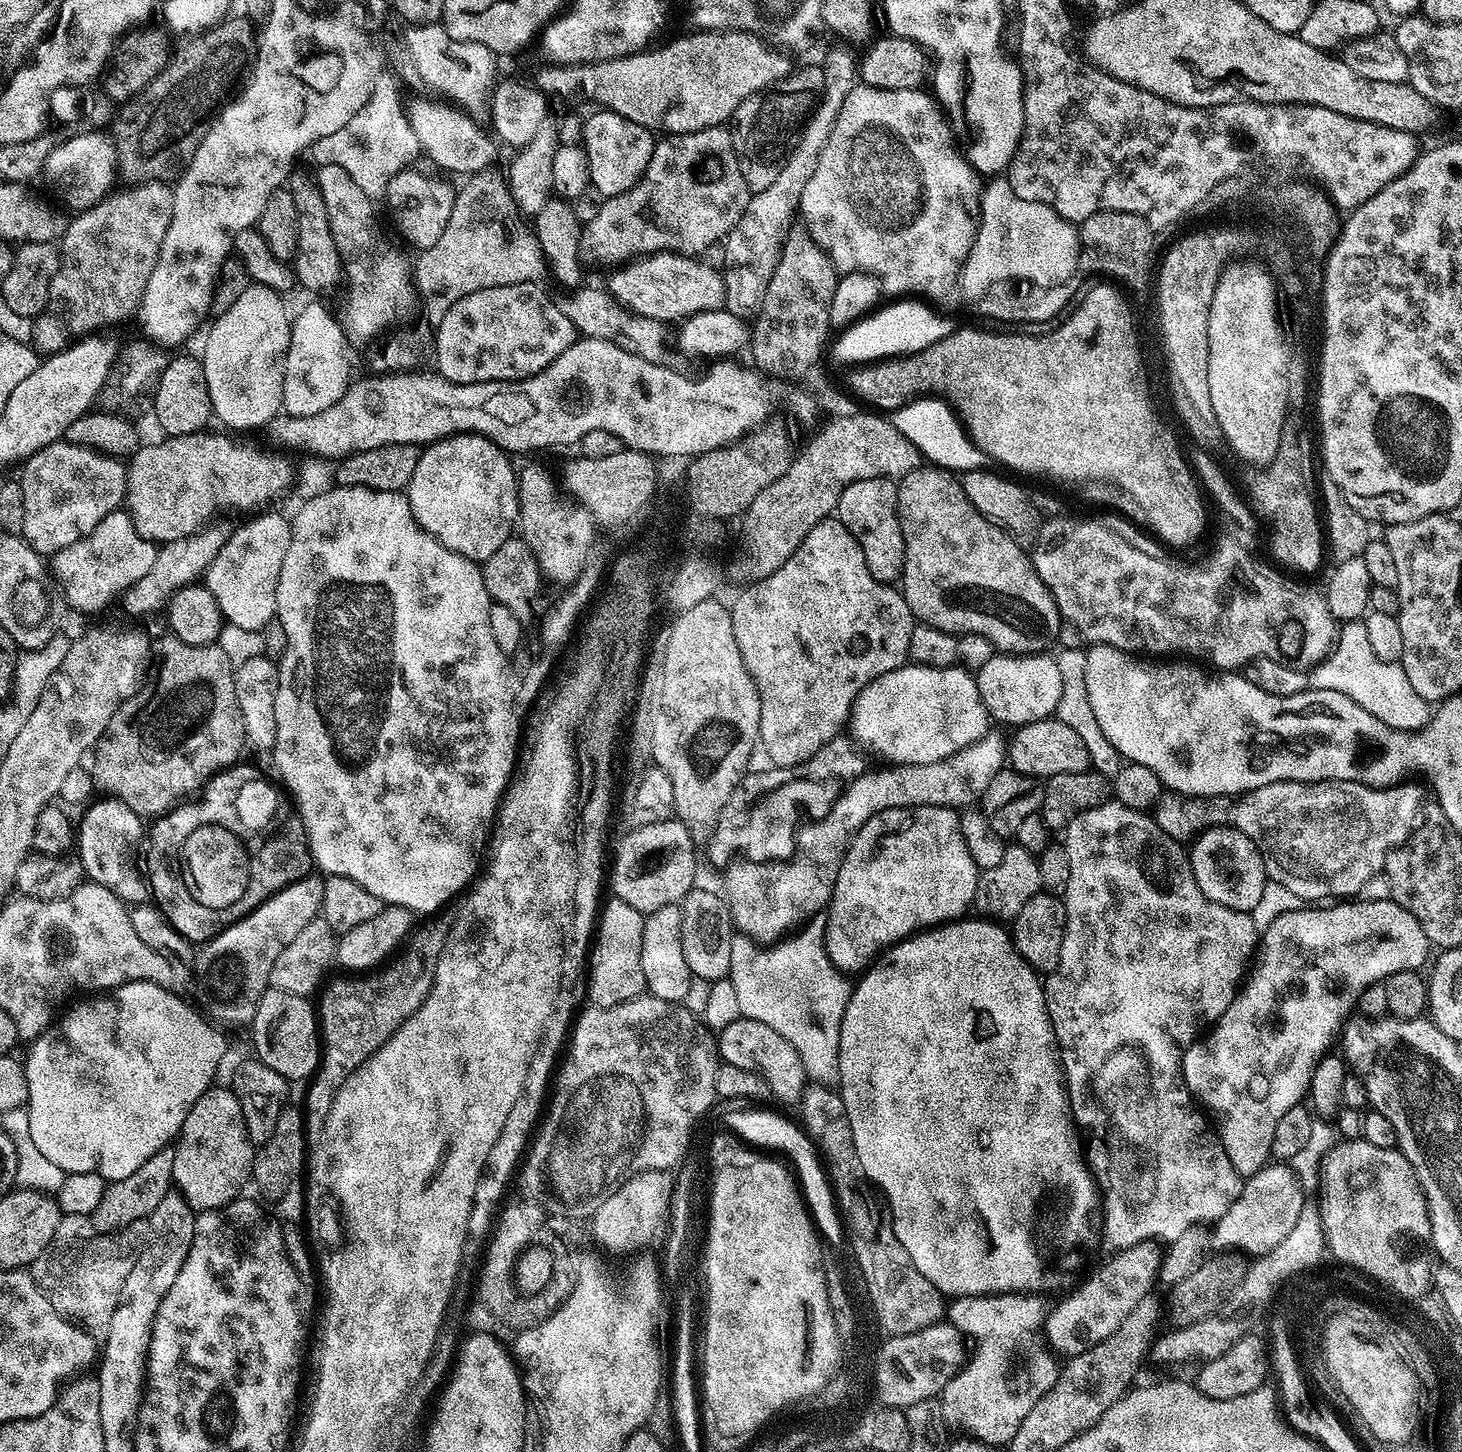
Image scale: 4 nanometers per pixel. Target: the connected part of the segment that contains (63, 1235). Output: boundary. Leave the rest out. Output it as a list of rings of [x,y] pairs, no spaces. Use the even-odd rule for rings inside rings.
[[[65,1215],[50,1246],[31,1264],[30,1271],[36,1285],[61,1316],[88,1330],[104,1330],[122,1301],[126,1278],[134,1270],[145,1241],[143,1223],[131,1224],[119,1232],[98,1232],[90,1230],[85,1217]]]

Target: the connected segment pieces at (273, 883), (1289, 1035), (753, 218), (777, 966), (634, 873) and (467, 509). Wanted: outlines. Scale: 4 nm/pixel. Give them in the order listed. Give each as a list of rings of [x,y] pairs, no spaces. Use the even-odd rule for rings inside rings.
[[[297,821],[288,823],[274,836],[269,835],[250,860],[248,867],[247,888],[242,896],[229,907],[212,908],[199,903],[191,891],[180,882],[180,878],[171,874],[168,878],[168,904],[164,904],[164,896],[154,896],[155,905],[161,915],[169,923],[169,927],[179,933],[187,941],[204,942],[216,935],[220,926],[227,926],[234,921],[248,916],[257,906],[266,901],[276,892],[281,892],[286,886],[307,877],[314,868],[312,851],[308,845],[308,832]]]
[[[1352,898],[1347,902],[1333,904],[1336,904],[1333,908],[1324,908],[1328,906],[1305,906],[1302,910],[1294,910],[1290,914],[1282,914],[1278,918],[1274,918],[1274,922],[1270,922],[1270,926],[1263,929],[1258,940],[1258,947],[1254,953],[1254,963],[1251,965],[1246,979],[1241,983],[1236,997],[1230,1002],[1230,1006],[1226,1006],[1226,1010],[1219,1020],[1215,1021],[1214,1026],[1209,1027],[1212,1029],[1208,1033],[1205,1031],[1203,1035],[1193,1040],[1189,1048],[1184,1049],[1184,1057],[1182,1058],[1184,1084],[1193,1097],[1213,1117],[1215,1117],[1214,1115],[1217,1116],[1214,1124],[1218,1129],[1222,1146],[1230,1158],[1230,1166],[1234,1166],[1234,1170],[1242,1178],[1253,1176],[1258,1170],[1262,1170],[1265,1164],[1269,1163],[1272,1155],[1272,1143],[1274,1142],[1274,1126],[1278,1126],[1278,1118],[1282,1118],[1282,1114],[1286,1114],[1286,1110],[1290,1110],[1290,1106],[1301,1103],[1309,1095],[1311,1074],[1316,1064],[1331,1049],[1328,1047],[1334,1044],[1338,1033],[1343,1029],[1345,1020],[1349,1019],[1349,1016],[1353,1013],[1353,1011],[1351,1012],[1352,1008],[1354,1010],[1357,1007],[1362,990],[1366,986],[1384,981],[1390,974],[1398,974],[1402,970],[1414,972],[1423,969],[1424,963],[1426,963],[1425,965],[1429,963],[1428,948],[1430,949],[1430,941],[1426,930],[1422,930],[1422,922],[1418,922],[1418,918],[1414,918],[1414,914],[1410,914],[1410,910],[1402,907],[1397,900],[1391,898],[1386,900]]]
[[[832,48],[824,56],[822,67],[826,77],[824,97],[816,105],[816,110],[804,128],[798,146],[784,161],[782,170],[766,190],[755,193],[749,204],[743,205],[740,219],[733,226],[723,241],[724,268],[722,275],[725,286],[723,307],[733,314],[745,314],[759,309],[764,300],[766,290],[770,286],[770,278],[780,258],[782,241],[789,231],[788,219],[794,216],[800,203],[800,195],[810,174],[813,173],[820,149],[828,141],[832,123],[836,120],[838,110],[848,91],[854,87],[854,60],[844,48]]]
[[[820,914],[813,916],[816,917],[801,932],[793,931],[784,939],[769,943],[767,946],[743,934],[733,935],[728,979],[734,986],[741,1016],[766,1022],[766,1026],[778,1030],[778,1034],[782,1034],[782,1038],[786,1038],[786,1042],[790,1042],[790,1046],[798,1050],[798,1056],[802,1058],[802,1066],[809,1081],[836,1086],[840,1082],[838,1046],[842,1014],[852,996],[853,985],[849,977],[836,968],[829,956],[825,944],[825,917],[823,915],[820,917]]]
[[[675,818],[654,822],[653,824],[642,824],[633,827],[633,829],[633,832],[628,832],[621,838],[620,845],[616,848],[616,861],[613,864],[611,861],[610,864],[611,895],[622,902],[630,902],[630,906],[634,906],[634,910],[645,914],[654,910],[662,910],[662,906],[680,904],[685,894],[697,883],[696,847],[698,847],[698,844],[691,830],[681,820]],[[659,852],[665,852],[664,861],[653,872],[644,872],[644,859],[647,856],[656,856]]]
[[[461,434],[459,436],[448,436],[445,440],[437,440],[436,443],[427,445],[421,451],[418,466],[414,466],[414,474],[410,478],[406,489],[408,505],[418,522],[418,526],[424,532],[429,532],[442,546],[454,550],[466,556],[468,560],[483,562],[502,546],[505,538],[511,537],[514,532],[513,518],[520,515],[520,498],[519,495],[512,494],[508,500],[508,512],[512,515],[512,520],[504,516],[500,520],[500,496],[492,492],[492,480],[484,476],[484,452],[492,452],[496,460],[505,458],[506,453],[503,448],[496,447],[493,440],[488,440],[484,436],[475,434]]]

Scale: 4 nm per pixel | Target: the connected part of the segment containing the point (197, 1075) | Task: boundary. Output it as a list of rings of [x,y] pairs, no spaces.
[[[129,980],[127,984],[122,984],[115,989],[116,1001],[112,1004],[112,1025],[109,1028],[107,1002],[88,1000],[85,1004],[74,1005],[65,1014],[64,1021],[60,1024],[61,1044],[52,1044],[53,1033],[47,1031],[27,1045],[28,1057],[23,1057],[22,1063],[28,1083],[26,1107],[30,1118],[30,1138],[34,1138],[34,1146],[38,1146],[38,1150],[42,1150],[42,1154],[46,1154],[46,1158],[50,1158],[50,1162],[54,1162],[54,1166],[61,1168],[65,1174],[97,1172],[105,1182],[121,1180],[134,1174],[134,1170],[138,1170],[142,1162],[154,1158],[158,1150],[169,1147],[179,1137],[182,1122],[186,1122],[186,1114],[190,1114],[190,1106],[194,1106],[194,1102],[202,1098],[207,1088],[213,1087],[215,1080],[212,1079],[215,1078],[216,1071],[220,1068],[220,1059],[224,1056],[224,1040],[216,1036],[215,1030],[211,1028],[213,1025],[203,1015],[200,1017],[182,997],[167,992],[164,987],[163,983],[151,980]]]

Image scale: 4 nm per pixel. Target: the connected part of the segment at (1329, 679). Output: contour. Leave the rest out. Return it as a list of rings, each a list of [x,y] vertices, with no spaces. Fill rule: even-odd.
[[[1348,622],[1339,629],[1336,647],[1321,664],[1311,669],[1310,684],[1318,690],[1338,690],[1338,694],[1346,694],[1346,698],[1358,702],[1362,710],[1370,710],[1379,721],[1386,722],[1388,728],[1419,731],[1430,719],[1428,701],[1418,698],[1400,663],[1382,662],[1382,658],[1370,650],[1370,638],[1366,638],[1363,622]]]

